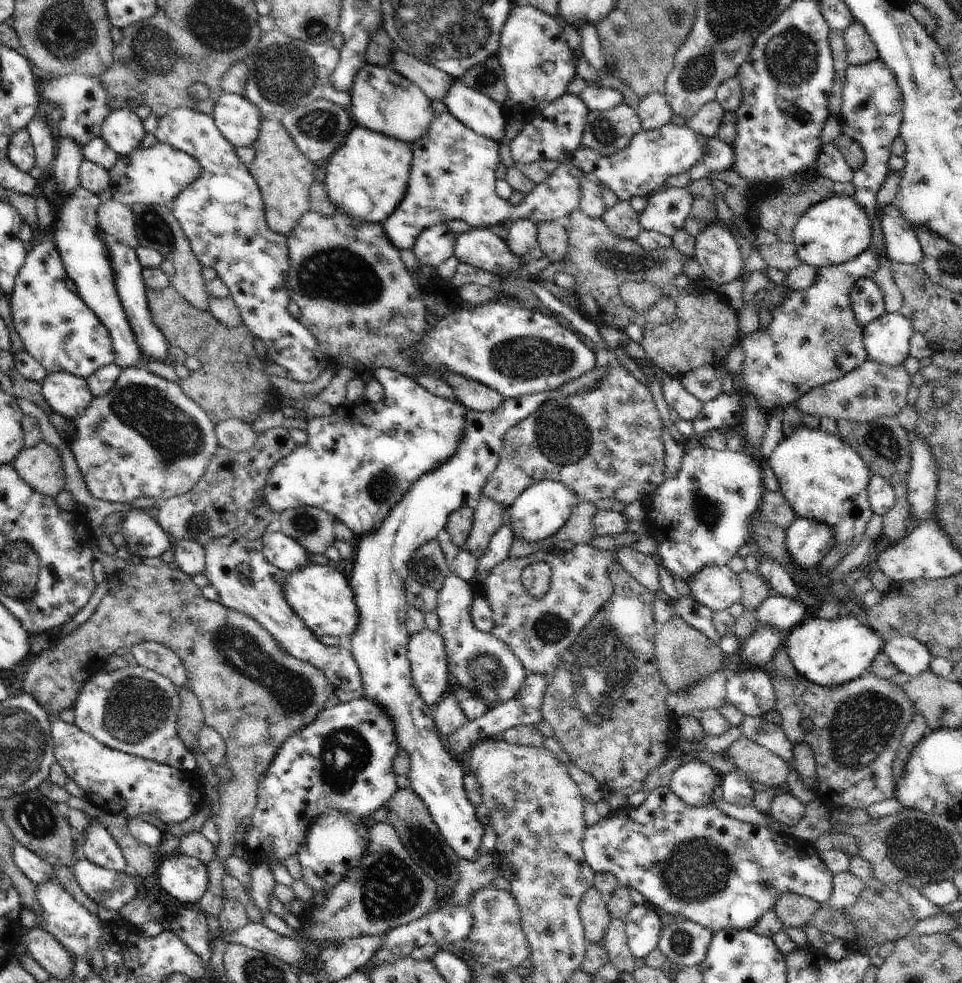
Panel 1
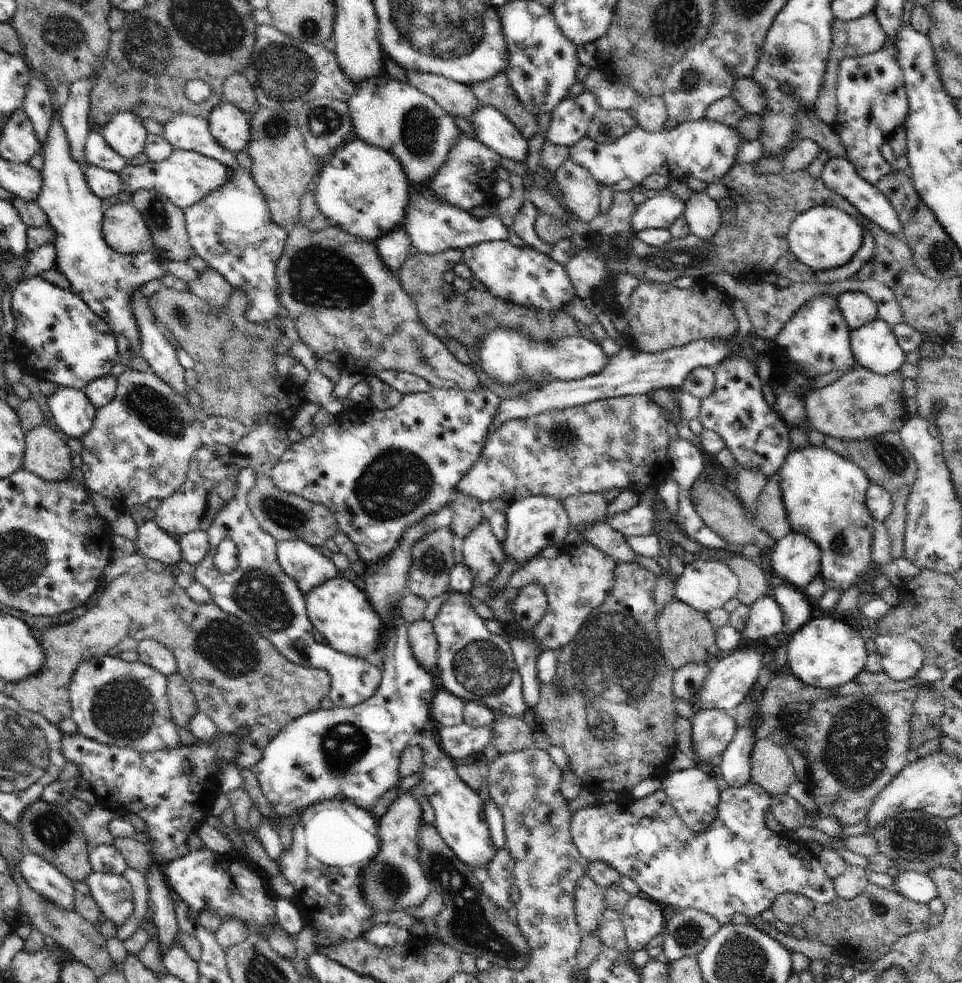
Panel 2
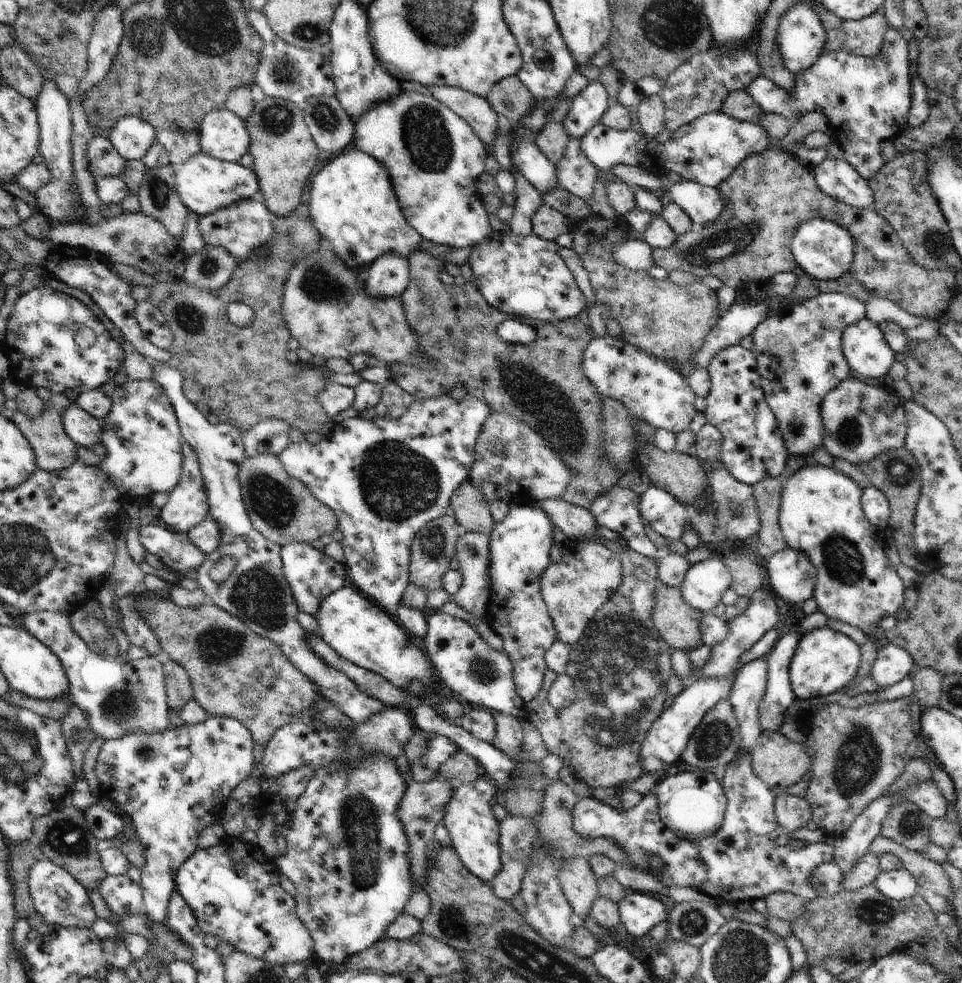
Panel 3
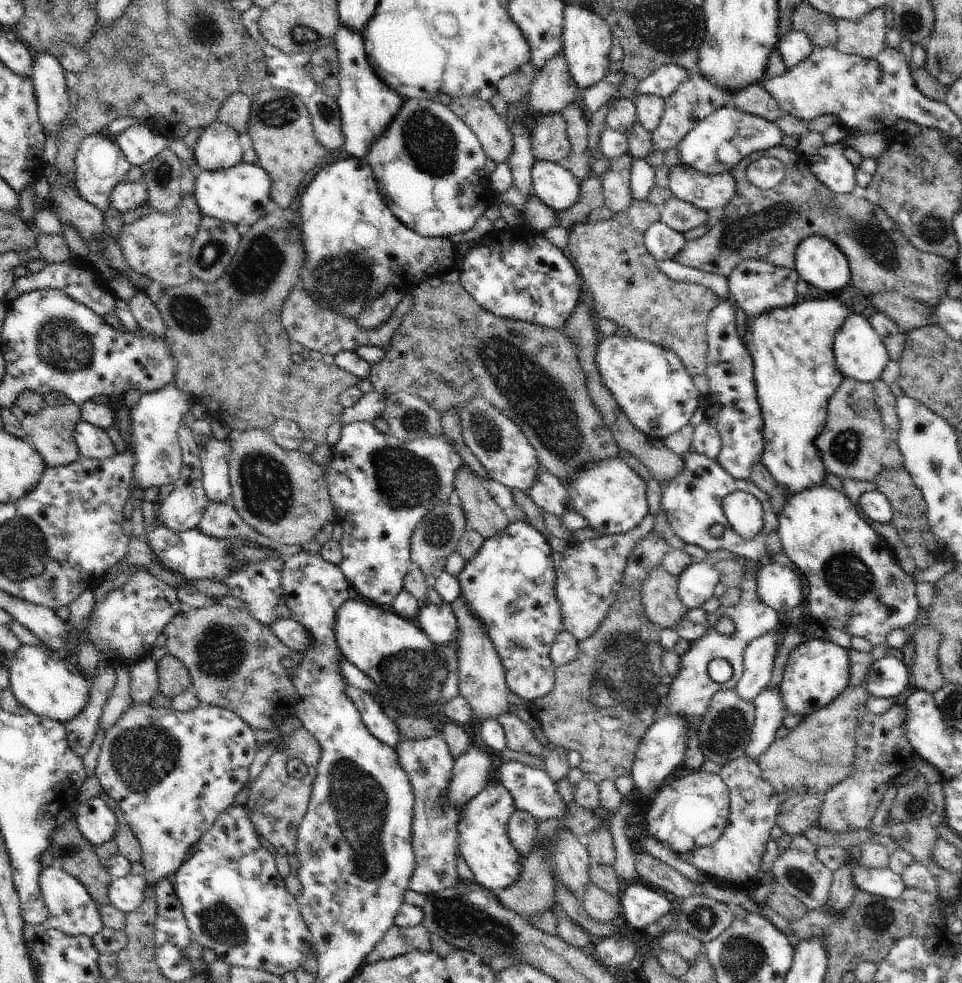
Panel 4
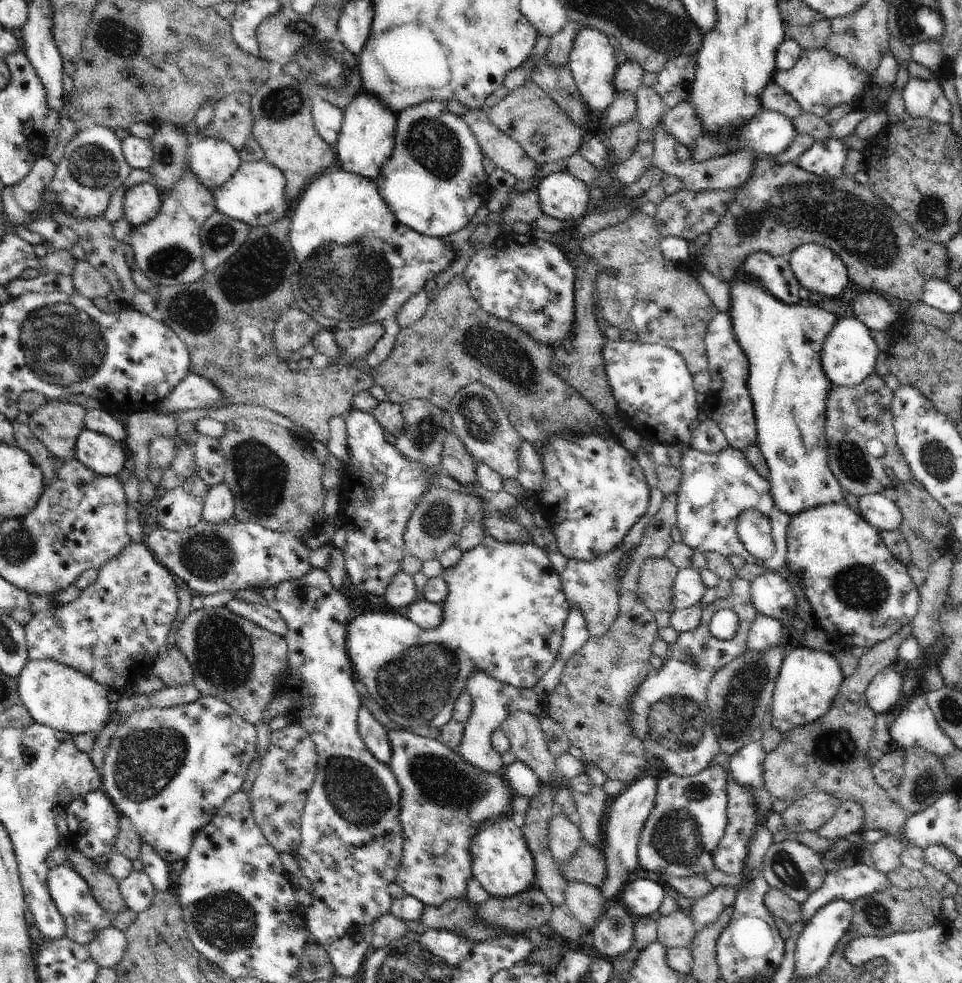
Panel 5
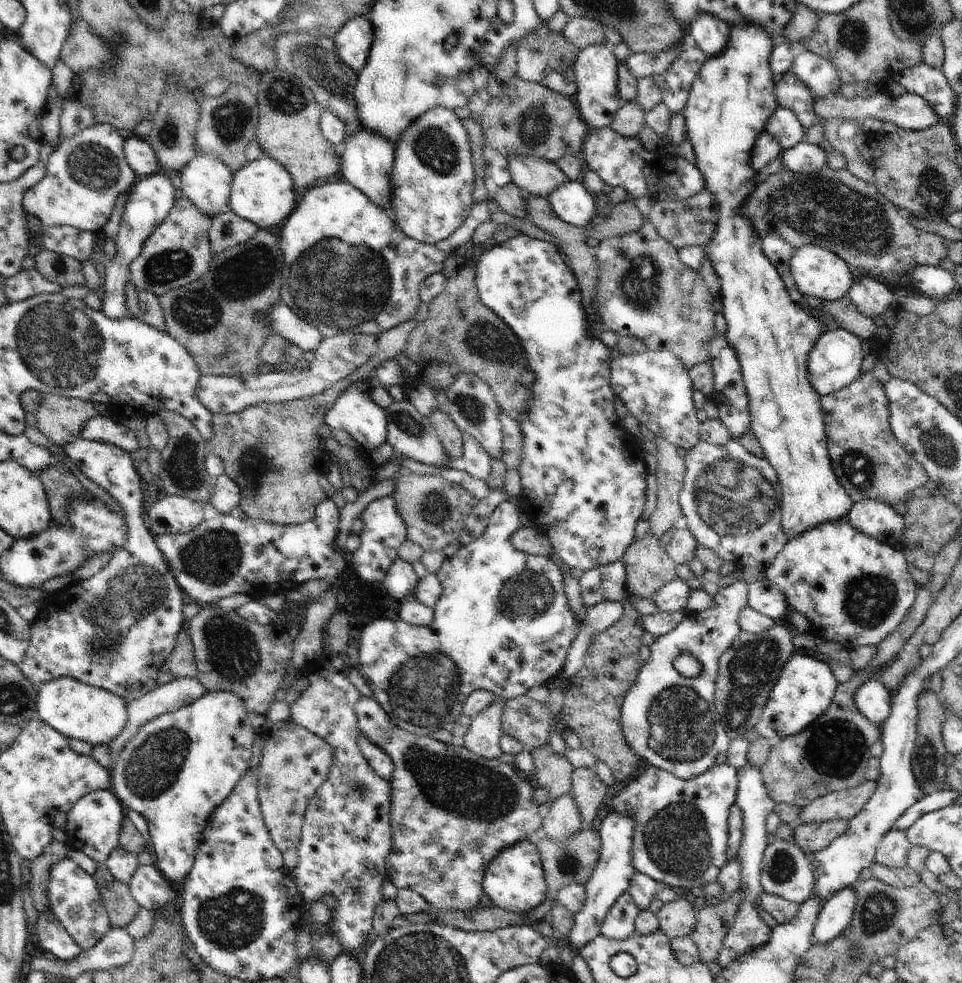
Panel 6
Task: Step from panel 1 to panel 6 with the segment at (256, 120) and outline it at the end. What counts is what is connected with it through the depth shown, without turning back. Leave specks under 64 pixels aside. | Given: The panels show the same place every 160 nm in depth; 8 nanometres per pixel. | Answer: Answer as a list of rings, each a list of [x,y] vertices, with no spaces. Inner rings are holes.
[[[196,156],[176,176],[179,193],[188,196],[194,206],[213,219],[222,206],[230,202],[230,188],[234,174],[216,156]]]

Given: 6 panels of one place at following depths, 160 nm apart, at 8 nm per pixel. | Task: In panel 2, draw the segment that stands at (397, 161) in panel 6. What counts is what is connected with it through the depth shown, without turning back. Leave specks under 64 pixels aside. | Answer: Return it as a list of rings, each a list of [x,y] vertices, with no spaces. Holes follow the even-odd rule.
[[[378,76],[362,81],[357,86],[356,94],[347,102],[347,105],[353,122],[352,136],[367,142],[369,145],[391,152],[403,166],[410,185],[409,201],[406,205],[403,225],[411,243],[416,246],[420,253],[433,255],[449,248],[464,250],[481,242],[508,239],[507,227],[498,216],[478,218],[472,215],[470,211],[464,210],[431,191],[429,183],[445,166],[450,151],[457,146],[461,137],[461,130],[456,125],[454,117],[433,98],[408,82],[401,82],[388,76]]]

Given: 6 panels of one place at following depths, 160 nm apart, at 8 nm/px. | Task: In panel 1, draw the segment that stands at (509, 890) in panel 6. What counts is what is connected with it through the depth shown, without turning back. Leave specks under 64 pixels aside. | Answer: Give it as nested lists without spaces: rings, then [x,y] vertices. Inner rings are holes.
[[[611,362],[608,366],[599,366],[594,367],[592,370],[588,371],[586,374],[583,374],[582,376],[579,376],[577,379],[574,379],[573,381],[570,381],[569,383],[566,383],[565,385],[559,386],[558,388],[555,388],[551,391],[546,391],[543,393],[532,393],[527,394],[521,397],[518,397],[516,399],[504,399],[503,405],[500,405],[498,408],[495,408],[493,411],[486,411],[481,413],[480,411],[470,411],[467,414],[466,419],[466,432],[465,437],[463,438],[463,441],[461,442],[461,446],[458,449],[458,452],[448,461],[445,462],[443,465],[440,465],[435,471],[431,471],[428,474],[425,474],[424,476],[421,476],[411,487],[410,490],[403,494],[402,500],[399,501],[399,503],[389,512],[387,517],[383,520],[382,526],[379,529],[376,529],[369,535],[364,535],[362,538],[356,539],[355,544],[355,554],[353,559],[350,562],[350,565],[348,566],[348,571],[350,573],[350,586],[353,590],[353,595],[355,596],[355,603],[358,607],[359,612],[359,623],[357,626],[357,629],[353,632],[353,635],[351,636],[351,651],[354,657],[354,660],[358,663],[361,677],[363,680],[363,689],[365,690],[364,697],[367,699],[376,701],[377,703],[380,703],[388,712],[389,715],[393,718],[393,723],[395,724],[395,731],[397,734],[398,744],[400,748],[406,749],[410,753],[410,760],[411,760],[411,769],[410,772],[407,774],[407,777],[410,781],[410,788],[422,799],[422,802],[426,805],[426,808],[428,809],[428,812],[431,814],[431,817],[434,819],[434,822],[437,824],[437,827],[439,828],[439,831],[442,833],[442,836],[445,838],[445,841],[447,842],[448,846],[459,856],[460,859],[466,859],[466,860],[477,860],[479,858],[479,851],[481,850],[481,838],[484,836],[485,828],[483,825],[478,821],[478,818],[476,817],[476,810],[474,809],[474,805],[472,802],[470,802],[470,799],[468,798],[468,795],[466,794],[464,785],[463,785],[463,776],[464,770],[462,769],[462,766],[452,758],[452,755],[448,753],[448,747],[445,744],[444,738],[442,738],[439,735],[439,732],[437,731],[437,726],[435,723],[435,707],[434,706],[428,706],[426,702],[421,698],[419,692],[413,687],[413,678],[411,673],[411,664],[407,657],[407,644],[409,641],[409,632],[406,628],[406,619],[407,619],[407,610],[409,609],[409,604],[405,595],[406,592],[406,577],[408,574],[408,563],[410,562],[411,556],[418,550],[419,546],[422,546],[425,542],[428,542],[429,540],[432,540],[433,538],[436,538],[436,535],[442,528],[445,528],[445,524],[447,523],[448,517],[454,510],[458,510],[461,506],[471,505],[475,507],[475,505],[479,502],[481,499],[481,490],[482,487],[485,485],[486,477],[488,474],[490,474],[497,465],[498,462],[498,455],[500,454],[501,448],[502,448],[502,437],[506,434],[507,430],[510,430],[513,426],[516,426],[521,420],[524,420],[525,418],[528,418],[530,414],[532,414],[535,410],[538,410],[540,406],[542,406],[546,401],[552,400],[552,399],[565,399],[566,397],[574,396],[574,395],[581,395],[584,393],[589,393],[590,391],[593,391],[595,387],[608,375],[611,371],[611,368],[614,368],[614,362]]]

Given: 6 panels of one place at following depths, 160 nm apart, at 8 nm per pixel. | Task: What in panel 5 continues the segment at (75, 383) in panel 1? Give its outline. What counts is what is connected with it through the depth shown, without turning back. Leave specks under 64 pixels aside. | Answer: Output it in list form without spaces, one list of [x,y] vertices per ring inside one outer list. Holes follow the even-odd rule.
[[[86,428],[76,439],[74,458],[102,476],[117,477],[126,464],[126,454],[119,442]]]

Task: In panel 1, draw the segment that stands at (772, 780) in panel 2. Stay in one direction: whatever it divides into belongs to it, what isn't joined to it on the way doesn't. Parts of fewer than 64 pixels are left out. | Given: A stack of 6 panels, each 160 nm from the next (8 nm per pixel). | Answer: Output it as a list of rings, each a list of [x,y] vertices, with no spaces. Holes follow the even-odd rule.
[[[747,737],[733,742],[726,757],[754,784],[764,787],[781,786],[790,774],[789,766],[780,756]]]

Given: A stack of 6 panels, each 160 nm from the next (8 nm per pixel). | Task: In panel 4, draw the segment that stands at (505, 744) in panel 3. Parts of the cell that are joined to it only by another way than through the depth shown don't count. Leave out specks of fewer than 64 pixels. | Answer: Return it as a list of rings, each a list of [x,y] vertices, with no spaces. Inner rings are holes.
[[[514,713],[500,715],[497,721],[505,732],[507,747],[514,753],[526,752],[526,754],[544,755],[546,748],[538,741],[532,728],[526,721],[521,720]]]

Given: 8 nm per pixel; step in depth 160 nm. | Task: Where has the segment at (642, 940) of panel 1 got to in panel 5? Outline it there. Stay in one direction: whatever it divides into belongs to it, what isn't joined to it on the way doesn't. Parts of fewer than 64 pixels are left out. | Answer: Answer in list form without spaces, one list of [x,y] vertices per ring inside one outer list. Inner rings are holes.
[[[634,879],[628,882],[620,894],[619,900],[627,908],[628,912],[636,919],[650,916],[658,910],[662,899],[667,894],[660,882],[652,879]]]

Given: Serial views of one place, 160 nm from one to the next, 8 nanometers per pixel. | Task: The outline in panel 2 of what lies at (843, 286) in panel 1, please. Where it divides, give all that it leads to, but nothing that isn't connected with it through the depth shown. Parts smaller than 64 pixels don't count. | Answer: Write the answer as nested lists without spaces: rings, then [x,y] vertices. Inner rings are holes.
[[[823,295],[799,308],[778,333],[774,342],[790,361],[800,363],[803,371],[814,379],[832,370],[843,371],[857,366],[851,351],[850,333],[850,328],[838,310],[837,297]]]

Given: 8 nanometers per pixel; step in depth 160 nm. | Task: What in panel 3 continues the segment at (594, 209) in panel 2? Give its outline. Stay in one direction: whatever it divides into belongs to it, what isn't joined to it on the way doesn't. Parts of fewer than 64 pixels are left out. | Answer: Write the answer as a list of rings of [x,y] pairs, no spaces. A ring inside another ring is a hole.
[[[580,137],[570,139],[563,157],[556,165],[560,186],[587,203],[593,195],[595,182],[602,175],[599,168],[588,160],[581,142]]]

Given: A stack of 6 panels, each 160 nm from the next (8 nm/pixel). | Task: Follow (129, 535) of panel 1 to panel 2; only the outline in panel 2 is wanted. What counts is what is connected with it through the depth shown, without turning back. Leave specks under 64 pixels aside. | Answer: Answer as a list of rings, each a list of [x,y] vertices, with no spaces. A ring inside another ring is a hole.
[[[153,520],[140,525],[137,530],[134,544],[144,558],[156,559],[165,565],[178,564],[183,560],[179,541],[169,536]]]

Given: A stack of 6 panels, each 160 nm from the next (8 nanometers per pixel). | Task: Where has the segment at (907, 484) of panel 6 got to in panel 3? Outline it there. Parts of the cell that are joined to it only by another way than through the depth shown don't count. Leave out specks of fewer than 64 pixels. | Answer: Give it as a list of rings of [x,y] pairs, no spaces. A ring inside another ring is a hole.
[[[846,377],[821,404],[824,423],[823,447],[830,456],[857,466],[869,463],[879,454],[905,446],[908,424],[904,401],[891,387],[873,386],[859,378]]]

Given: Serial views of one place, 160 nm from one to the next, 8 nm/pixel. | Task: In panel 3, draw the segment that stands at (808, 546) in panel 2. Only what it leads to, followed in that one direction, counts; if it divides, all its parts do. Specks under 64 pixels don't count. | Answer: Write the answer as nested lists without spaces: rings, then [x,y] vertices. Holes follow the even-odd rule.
[[[786,547],[766,561],[769,584],[786,605],[803,604],[813,596],[815,568],[807,554]]]

